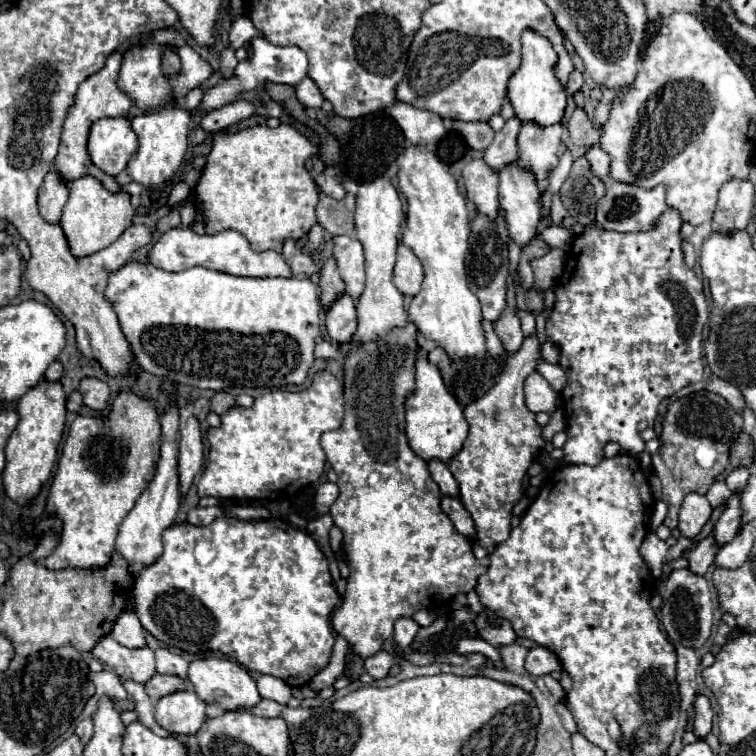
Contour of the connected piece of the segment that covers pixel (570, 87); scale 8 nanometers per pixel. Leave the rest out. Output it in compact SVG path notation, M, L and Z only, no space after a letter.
M574 70L572 76L570 76L570 80L568 80L568 84L566 84L566 92L568 92L568 96L574 96L578 90L582 90L582 84L584 84L582 74L580 74L578 70Z

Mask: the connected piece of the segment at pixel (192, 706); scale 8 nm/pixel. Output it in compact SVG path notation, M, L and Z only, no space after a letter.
M194 690L174 692L156 702L156 722L172 734L196 734L206 720L206 702Z

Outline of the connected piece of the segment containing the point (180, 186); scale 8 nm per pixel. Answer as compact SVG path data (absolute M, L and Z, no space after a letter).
M179 182L174 187L169 193L168 199L167 199L167 204L169 206L173 206L176 203L182 202L187 199L187 197L190 194L190 188L185 182Z

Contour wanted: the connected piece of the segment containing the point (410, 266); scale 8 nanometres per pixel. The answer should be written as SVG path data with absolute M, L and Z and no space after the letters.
M398 244L398 260L394 266L394 286L404 296L416 296L424 280L424 268L420 258L404 244Z

